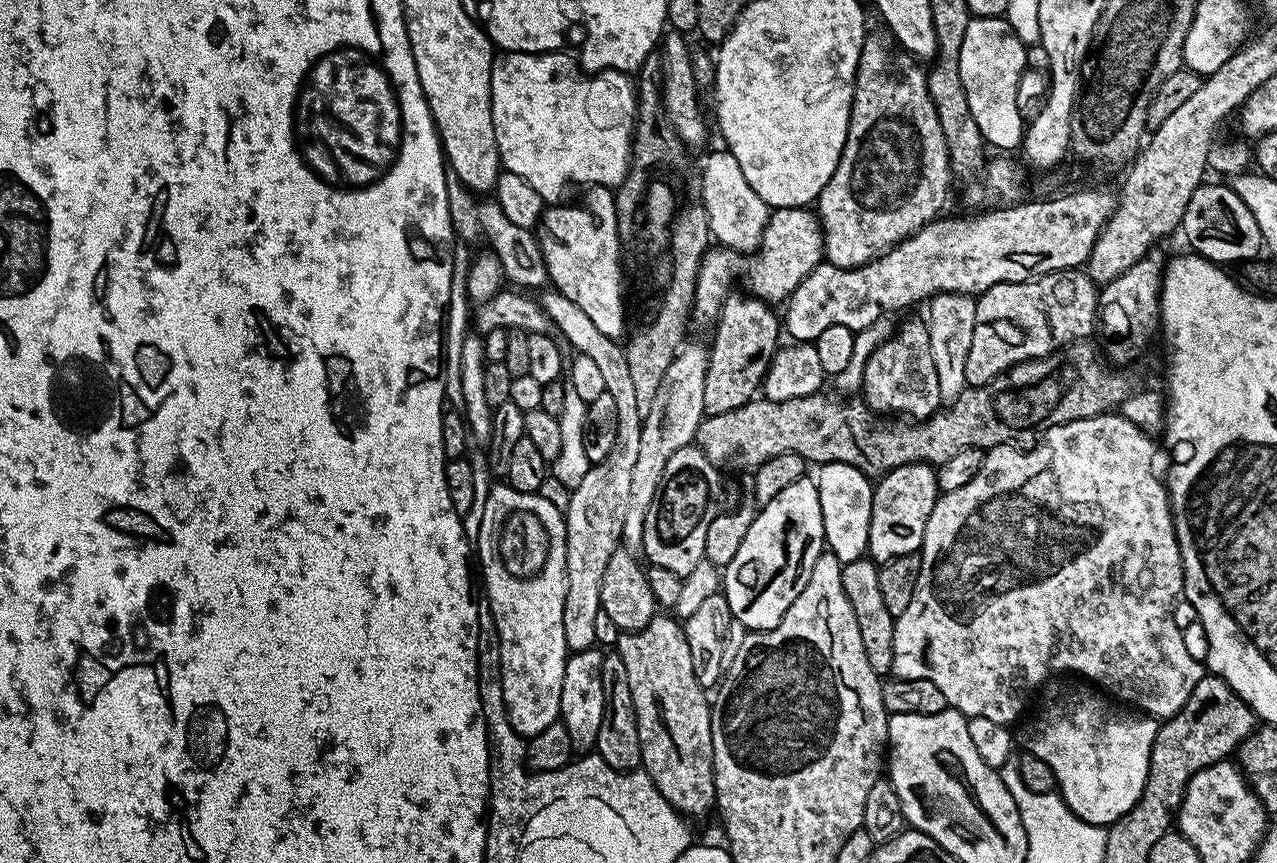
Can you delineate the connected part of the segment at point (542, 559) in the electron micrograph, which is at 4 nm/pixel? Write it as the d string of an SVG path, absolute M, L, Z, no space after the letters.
M496 482L488 489L486 506L482 510L482 522L478 534L474 537L474 548L480 551L480 572L484 575L483 595L490 602L490 610L494 614L494 626L500 639L500 681L504 695L504 711L508 715L510 726L522 738L531 738L534 734L542 734L546 726L560 720L560 703L562 702L562 678L566 674L566 662L569 658L566 638L562 630L562 606L566 602L566 526L564 512L554 506L545 496L534 492L519 492L507 482Z

